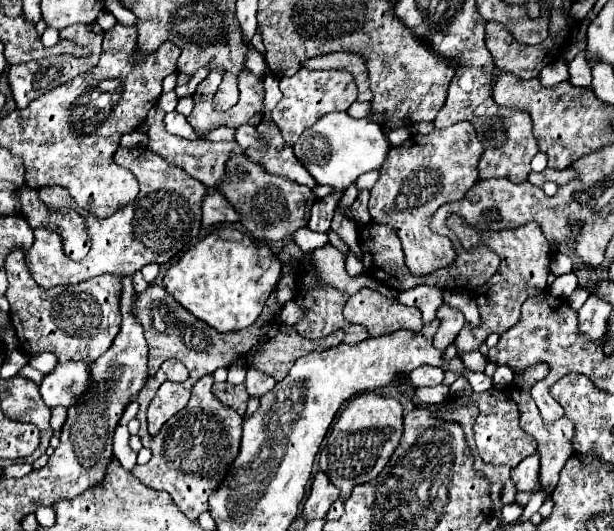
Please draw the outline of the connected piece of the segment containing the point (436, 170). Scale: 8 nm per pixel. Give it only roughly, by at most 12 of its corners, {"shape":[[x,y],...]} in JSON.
{"shape":[[470,122],[390,150],[370,190],[374,224],[398,234],[410,272],[454,262],[428,224],[476,184]]}

